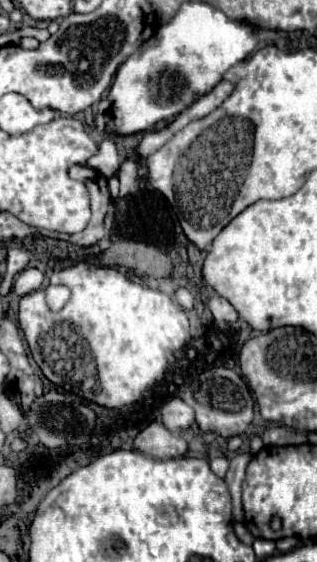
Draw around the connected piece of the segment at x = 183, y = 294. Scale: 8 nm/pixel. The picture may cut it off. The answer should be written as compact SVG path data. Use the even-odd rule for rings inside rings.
M185 287L177 289L175 299L177 299L177 303L179 303L185 311L187 311L187 309L193 309L193 295L191 295L191 291L189 291L189 289L185 289Z

